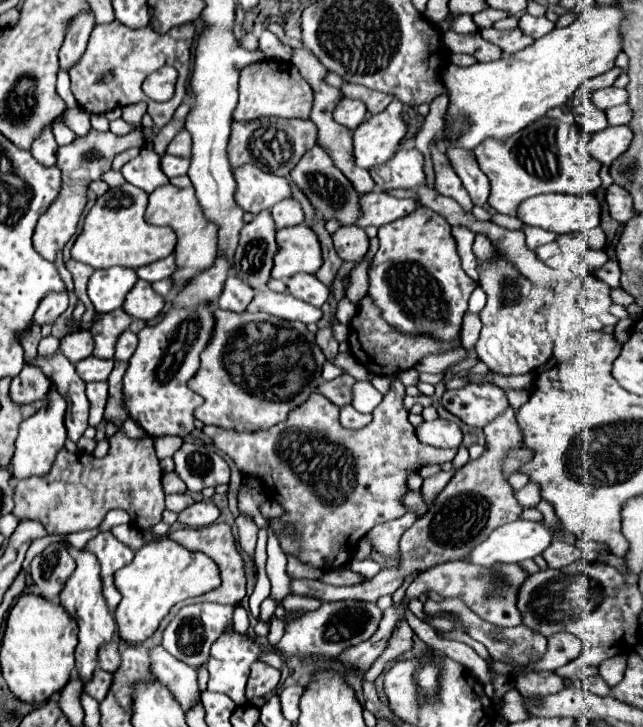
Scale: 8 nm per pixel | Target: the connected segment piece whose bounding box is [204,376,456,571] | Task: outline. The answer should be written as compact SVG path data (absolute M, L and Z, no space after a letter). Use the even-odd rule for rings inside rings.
M394 376L388 394L372 414L372 422L360 430L342 428L338 422L338 406L320 392L312 392L308 402L290 412L288 420L284 420L284 424L276 424L276 428L266 428L264 432L232 432L226 428L204 426L204 434L212 438L216 448L234 460L240 472L256 472L262 478L264 490L268 490L270 498L282 506L284 514L280 518L272 518L270 526L284 554L290 554L302 564L318 570L337 570L349 561L348 544L356 546L364 534L380 522L406 514L400 498L408 490L406 476L410 472L416 472L424 462L442 464L456 456L456 448L440 449L420 444L402 406L402 398L406 394L404 390L404 384ZM288 524L292 526L292 534L286 534Z

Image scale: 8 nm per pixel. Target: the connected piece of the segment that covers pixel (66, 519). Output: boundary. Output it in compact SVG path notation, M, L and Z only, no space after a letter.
M116 432L110 438L110 452L104 458L94 458L92 454L80 452L70 454L62 448L46 476L32 476L16 482L14 514L18 518L42 522L52 536L66 536L80 530L98 528L110 510L122 508L130 514L132 524L144 534L144 542L150 542L154 536L148 530L160 522L164 512L160 478L162 470L154 452L154 440L130 440L126 434Z

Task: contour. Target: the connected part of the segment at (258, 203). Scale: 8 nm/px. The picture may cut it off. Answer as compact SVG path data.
M250 164L236 168L234 178L238 184L234 198L244 212L258 214L262 210L270 210L276 202L292 196L292 186L286 178L266 174Z

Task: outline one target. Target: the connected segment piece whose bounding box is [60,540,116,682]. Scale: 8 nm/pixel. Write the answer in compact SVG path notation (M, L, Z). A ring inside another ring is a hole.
M66 540L61 541L68 546L68 552L76 562L76 570L72 572L72 578L64 584L60 592L60 604L70 612L70 616L78 622L78 646L76 646L76 674L82 678L82 682L88 682L92 678L92 672L96 670L96 652L98 646L104 642L110 642L116 632L116 622L110 616L104 596L102 596L102 584L100 584L100 564L96 556L88 550L78 550Z

